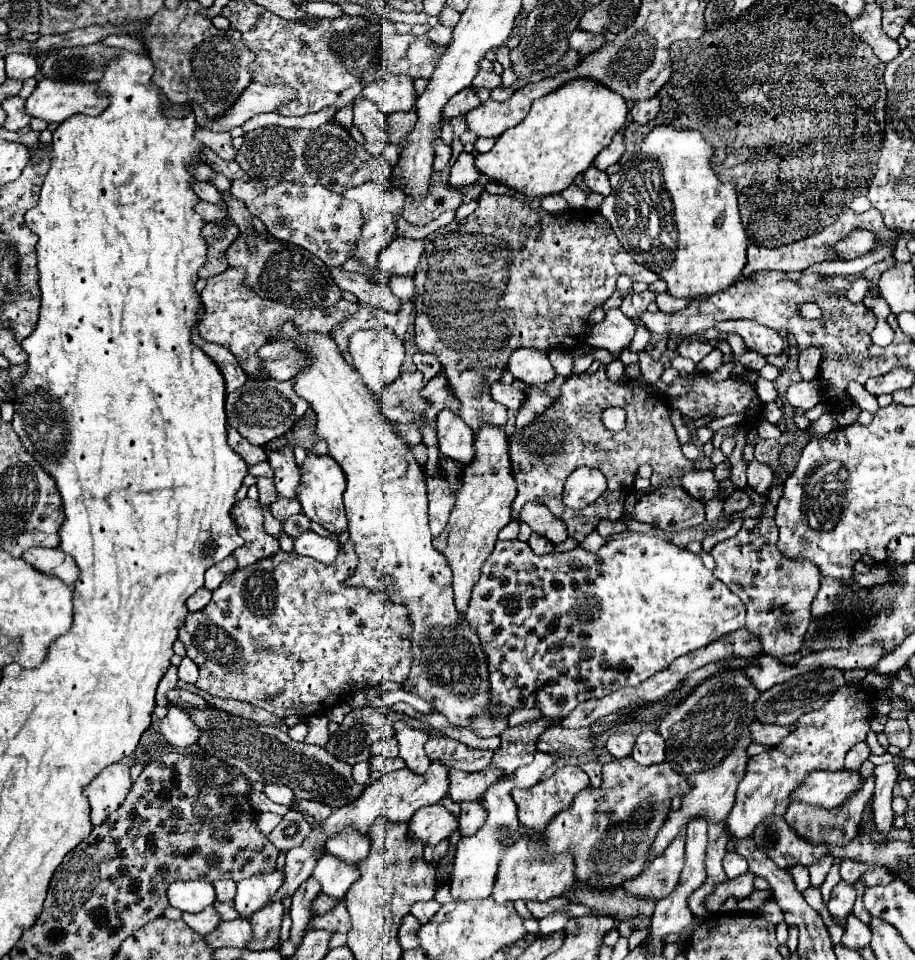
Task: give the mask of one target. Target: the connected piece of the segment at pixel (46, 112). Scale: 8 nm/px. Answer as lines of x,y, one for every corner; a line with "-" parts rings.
42,79
26,99
26,113
46,123
62,123
76,113
98,115
106,109
108,99
96,93
94,83
66,83

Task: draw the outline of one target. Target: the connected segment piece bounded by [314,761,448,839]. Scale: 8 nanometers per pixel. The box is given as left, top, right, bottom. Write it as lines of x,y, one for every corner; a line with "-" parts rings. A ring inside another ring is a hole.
434,761
424,775
416,775
416,773
412,773
408,769
400,769
400,771
388,773
382,779
374,781
372,785
368,785
364,789
364,793
362,793
360,799
356,799
350,805
340,807
328,819
324,819
320,823
314,823
314,825
322,829
322,833
326,835
326,839
336,837
338,833
342,833
348,827
352,827
354,831
358,831
362,835
368,835
370,829
372,829
372,825
374,825
374,821
380,815
388,817
392,823
406,823
412,817
414,811
418,811
420,807
438,803
446,795
446,791
448,791
448,767
444,767
438,761

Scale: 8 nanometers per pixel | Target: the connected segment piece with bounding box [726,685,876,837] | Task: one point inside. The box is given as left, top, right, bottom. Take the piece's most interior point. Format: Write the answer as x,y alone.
820,740

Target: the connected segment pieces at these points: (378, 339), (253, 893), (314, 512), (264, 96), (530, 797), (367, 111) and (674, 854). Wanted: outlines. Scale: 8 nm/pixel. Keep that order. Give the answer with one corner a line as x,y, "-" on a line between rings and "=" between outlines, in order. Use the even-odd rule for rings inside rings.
382,327
382,329
374,329
374,331
356,331
350,337
350,347
348,347
350,355
352,355
352,367
362,375
364,385
370,389
370,393
374,395
374,401
380,405
380,397
384,395
384,389
396,381
396,377
400,377
402,371
402,361
404,361
404,345
402,339
398,339
390,329
=
272,871
266,875
254,875
238,881
238,891
234,897
234,907
242,917
250,917
262,907
266,907
272,895
284,883
284,875
280,871
=
308,453
304,465
300,467
300,473
302,473
302,483
298,487
298,501
302,503
304,515
336,535
344,533
346,515
344,515
344,505
342,505
342,493
346,489
346,477
344,477
344,471
340,469
340,465
326,455
318,457
314,453
=
254,81
248,89
244,89
244,93
234,103
234,107
228,109
216,121
208,121
198,103
194,103
192,109
196,113
196,123
200,127
210,131
230,131
232,127
242,125
244,121
248,121
258,113
276,111
282,105
288,105
288,101
294,101
294,97
296,89
288,89
288,85
260,85
=
566,765
566,767
560,767
552,777
536,783
530,789
514,789
512,797
518,807
520,825
524,825
532,833
544,833
544,825
548,825
548,821
552,821
552,817
556,817
556,813
568,809
574,801
574,795
580,793
582,789
586,789
588,785
590,785
588,775
578,765
=
358,97
354,101
354,125
364,135
364,147
372,155
382,155
384,149
390,145
388,139
388,119
380,109
376,109
374,101
368,101
366,97
=
680,833
680,837
676,837
676,841
672,841
668,849
646,867
646,871
642,871
638,877
630,881
624,881
622,887
628,895
660,901
676,889
682,867
684,867
684,833

